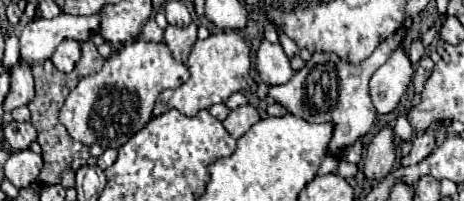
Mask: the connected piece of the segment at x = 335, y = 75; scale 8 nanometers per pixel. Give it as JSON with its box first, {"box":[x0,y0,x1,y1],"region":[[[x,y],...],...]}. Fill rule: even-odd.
{"box":[270,31,406,153],"region":[[[396,31],[394,37],[382,41],[378,49],[362,63],[348,65],[344,63],[336,53],[314,53],[312,59],[304,65],[304,69],[296,71],[296,75],[286,85],[274,85],[270,87],[270,97],[284,105],[290,113],[296,117],[302,117],[310,123],[334,123],[334,135],[330,139],[328,151],[340,153],[346,147],[352,147],[356,139],[364,137],[374,119],[376,109],[368,95],[368,81],[372,73],[386,63],[390,53],[398,47],[398,43],[406,37],[406,31]]]}

